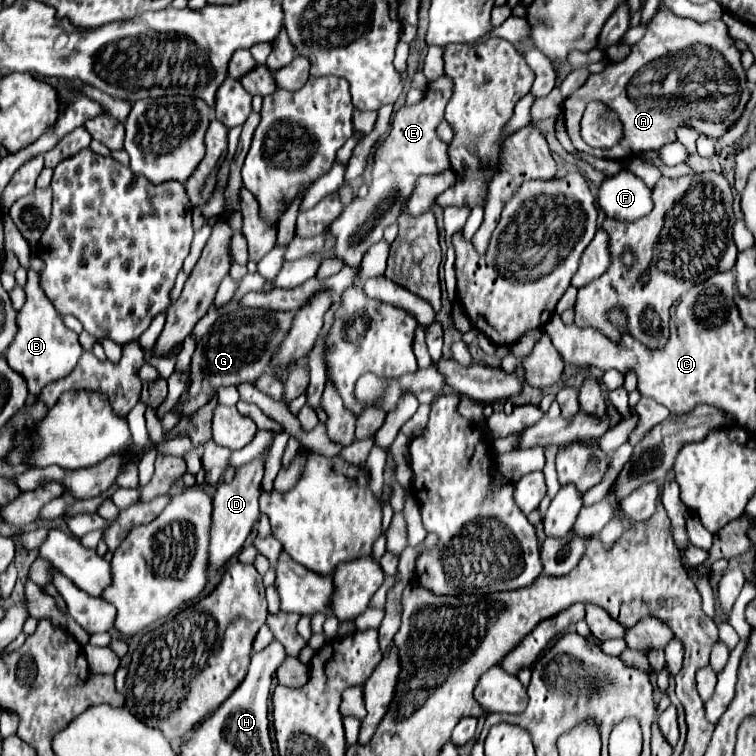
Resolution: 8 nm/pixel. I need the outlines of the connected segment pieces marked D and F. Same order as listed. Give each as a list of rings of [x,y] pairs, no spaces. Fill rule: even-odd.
[[[257,458],[237,468],[233,482],[219,484],[213,498],[213,526],[209,530],[209,572],[217,572],[219,568],[223,568],[243,548],[243,542],[257,524],[261,480],[263,480],[263,458]]]
[[[629,170],[605,178],[599,186],[597,202],[607,218],[623,222],[633,222],[653,210],[651,188]]]

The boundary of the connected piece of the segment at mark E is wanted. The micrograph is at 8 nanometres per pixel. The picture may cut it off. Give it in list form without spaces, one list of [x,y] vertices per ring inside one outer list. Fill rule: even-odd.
[[[443,76],[427,88],[425,98],[419,104],[403,106],[399,112],[393,114],[393,128],[375,152],[373,182],[369,186],[367,198],[359,200],[357,204],[351,202],[343,210],[343,214],[329,226],[329,234],[337,238],[337,244],[335,244],[337,256],[343,258],[347,266],[359,266],[367,248],[373,242],[379,242],[383,238],[383,230],[389,224],[397,222],[399,214],[403,212],[405,200],[409,198],[419,174],[443,172],[449,168],[447,144],[435,132],[437,124],[441,122],[443,106],[447,106],[449,98],[451,98],[451,82],[447,76]],[[363,224],[367,224],[369,230],[363,238],[359,238],[359,230]]]

